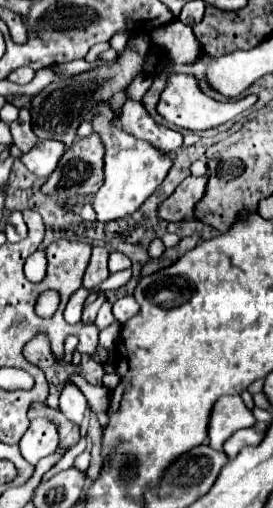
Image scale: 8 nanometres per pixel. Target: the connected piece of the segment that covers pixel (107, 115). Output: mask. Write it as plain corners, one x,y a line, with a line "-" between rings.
100,101
84,121
92,125
92,131
100,135
104,145
104,185
92,199
98,221
128,217
160,187
174,163
174,153
164,153
148,141
140,141
134,135
126,133
122,129
120,115
112,109
112,101

